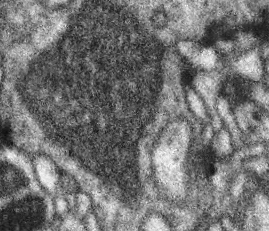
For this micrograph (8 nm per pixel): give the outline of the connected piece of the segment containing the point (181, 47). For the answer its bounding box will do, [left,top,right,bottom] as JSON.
[175,39,222,73]

